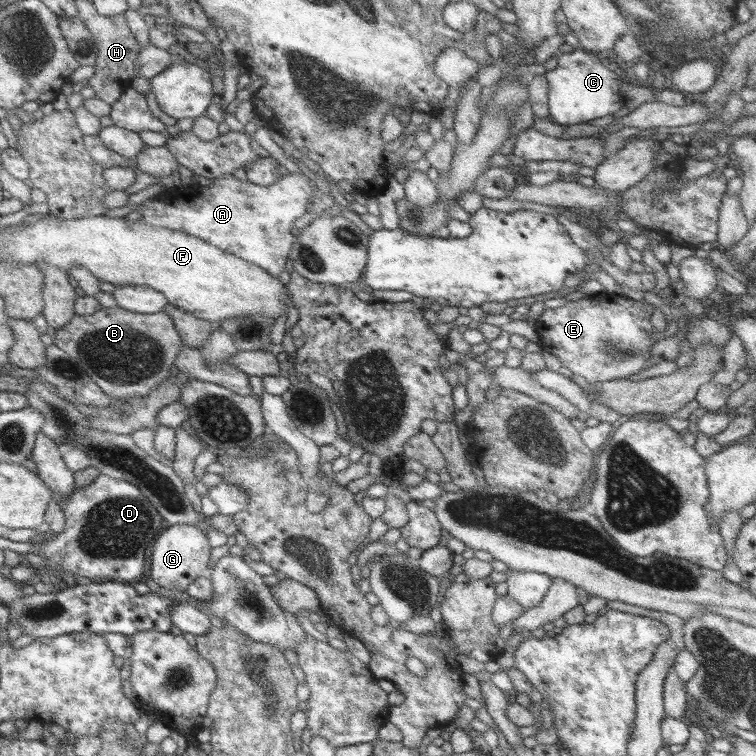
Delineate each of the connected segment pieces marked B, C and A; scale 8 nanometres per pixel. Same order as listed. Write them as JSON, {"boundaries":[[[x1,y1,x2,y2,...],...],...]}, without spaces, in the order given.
{"boundaries":[[[117,305,103,307,86,316,75,314,62,328,56,329,53,344,75,359,104,394,112,400,125,402,148,396,152,389,171,376,170,368,183,342,173,320,163,310,154,314,136,314]],[[579,48,558,54,554,70,543,72,547,79,549,120,560,126,588,123,602,116,613,115,623,107,625,97,620,92,620,79,604,55,587,53]],[[294,173,281,175,276,182,268,186,258,186,248,180,237,179,232,174,225,174,223,177,213,178,208,186,194,185,187,189,167,190,152,200,146,200,138,206,139,222,143,222,146,226,184,231,220,250,228,251,242,260,258,265,272,278,278,278,280,273,286,270,285,264,295,241,295,236,292,234,294,222,305,213,313,191,304,177]]]}

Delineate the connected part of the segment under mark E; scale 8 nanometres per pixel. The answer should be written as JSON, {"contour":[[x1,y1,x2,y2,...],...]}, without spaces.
{"contour":[[606,290,594,297,583,297,578,300,566,301,564,306,544,309,535,322,539,334,539,344,543,349,557,356,562,364,562,371,569,375,577,374,586,378,588,385,609,380,626,379,642,369,648,368,646,362,650,358,652,344,649,340,655,328,650,323,655,306,648,304,644,299,634,299,607,293]]}

